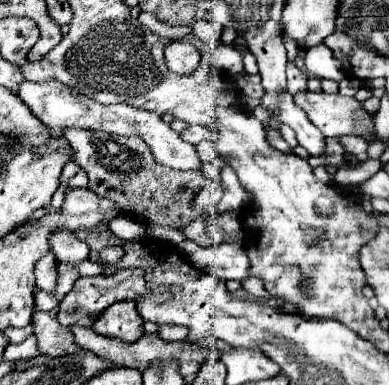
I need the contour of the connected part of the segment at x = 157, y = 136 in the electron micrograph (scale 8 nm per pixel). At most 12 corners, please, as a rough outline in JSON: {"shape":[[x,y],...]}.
{"shape":[[62,82],[18,96],[50,130],[140,136],[174,170],[202,166],[154,112],[102,106]]}

